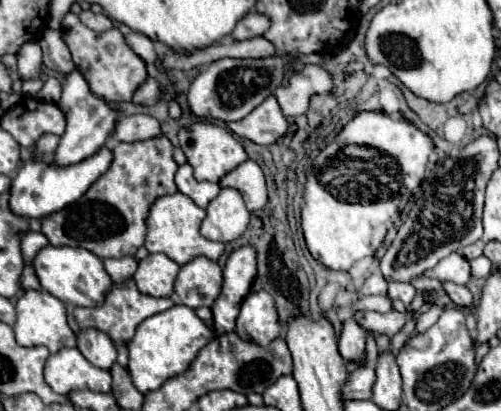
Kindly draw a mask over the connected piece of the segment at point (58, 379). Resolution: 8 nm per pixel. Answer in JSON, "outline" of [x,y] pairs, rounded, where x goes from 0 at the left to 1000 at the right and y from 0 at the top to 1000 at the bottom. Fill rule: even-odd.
{"outline":[[[154,844],[122,849],[114,864],[98,869],[90,883],[90,927],[122,961],[158,946],[182,946],[194,956],[222,951],[222,908],[182,888]]]}

